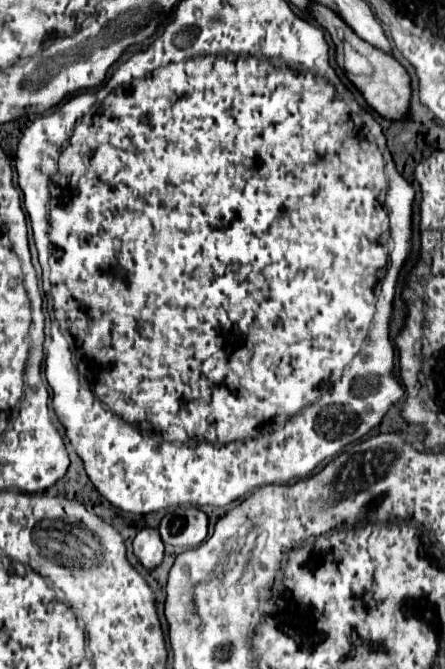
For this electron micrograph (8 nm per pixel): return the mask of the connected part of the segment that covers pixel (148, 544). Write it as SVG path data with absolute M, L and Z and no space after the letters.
M142 529L136 535L132 549L146 571L156 569L164 559L164 543L160 541L160 533L156 529Z

